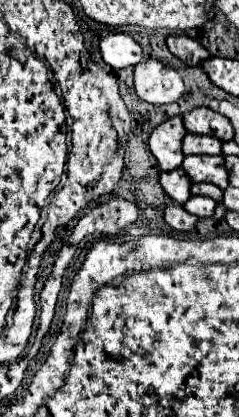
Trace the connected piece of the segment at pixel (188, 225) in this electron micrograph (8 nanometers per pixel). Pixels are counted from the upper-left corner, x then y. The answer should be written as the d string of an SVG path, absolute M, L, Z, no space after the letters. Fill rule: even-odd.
M168 205L164 209L164 221L176 229L176 231L192 231L198 223L198 217L196 215L190 215L188 211L184 211L182 205Z

